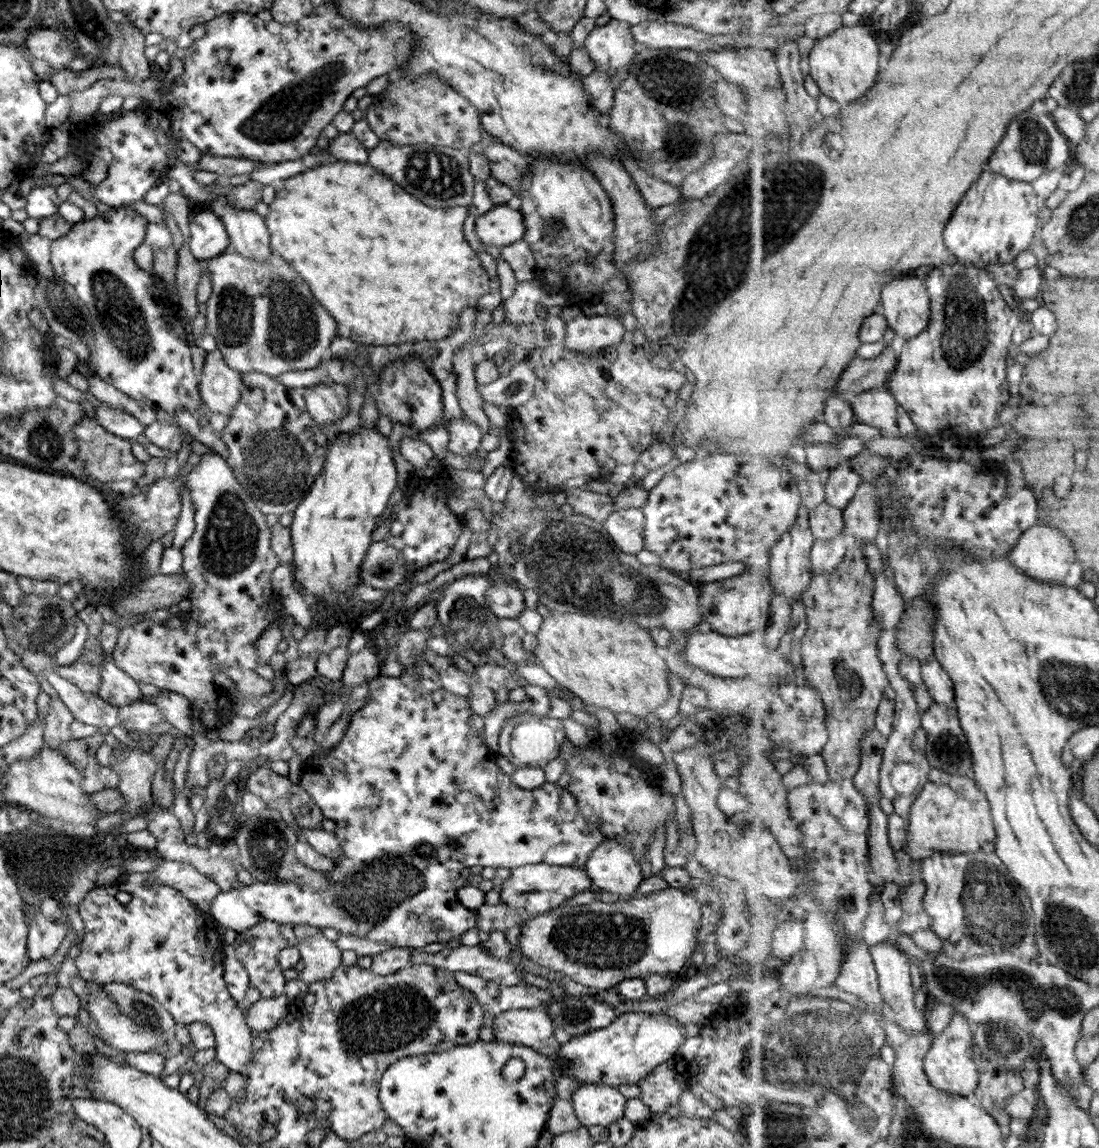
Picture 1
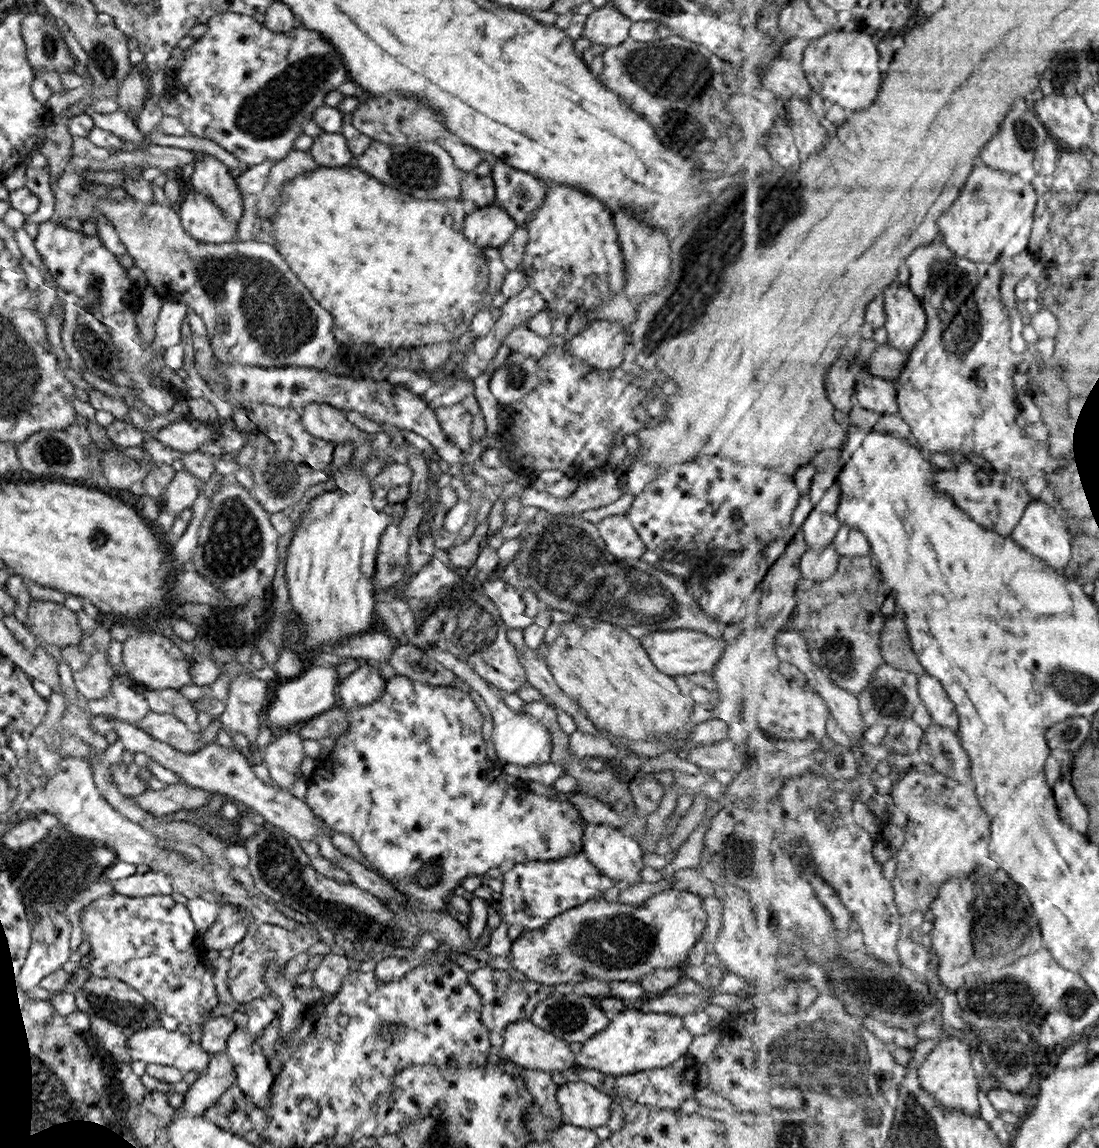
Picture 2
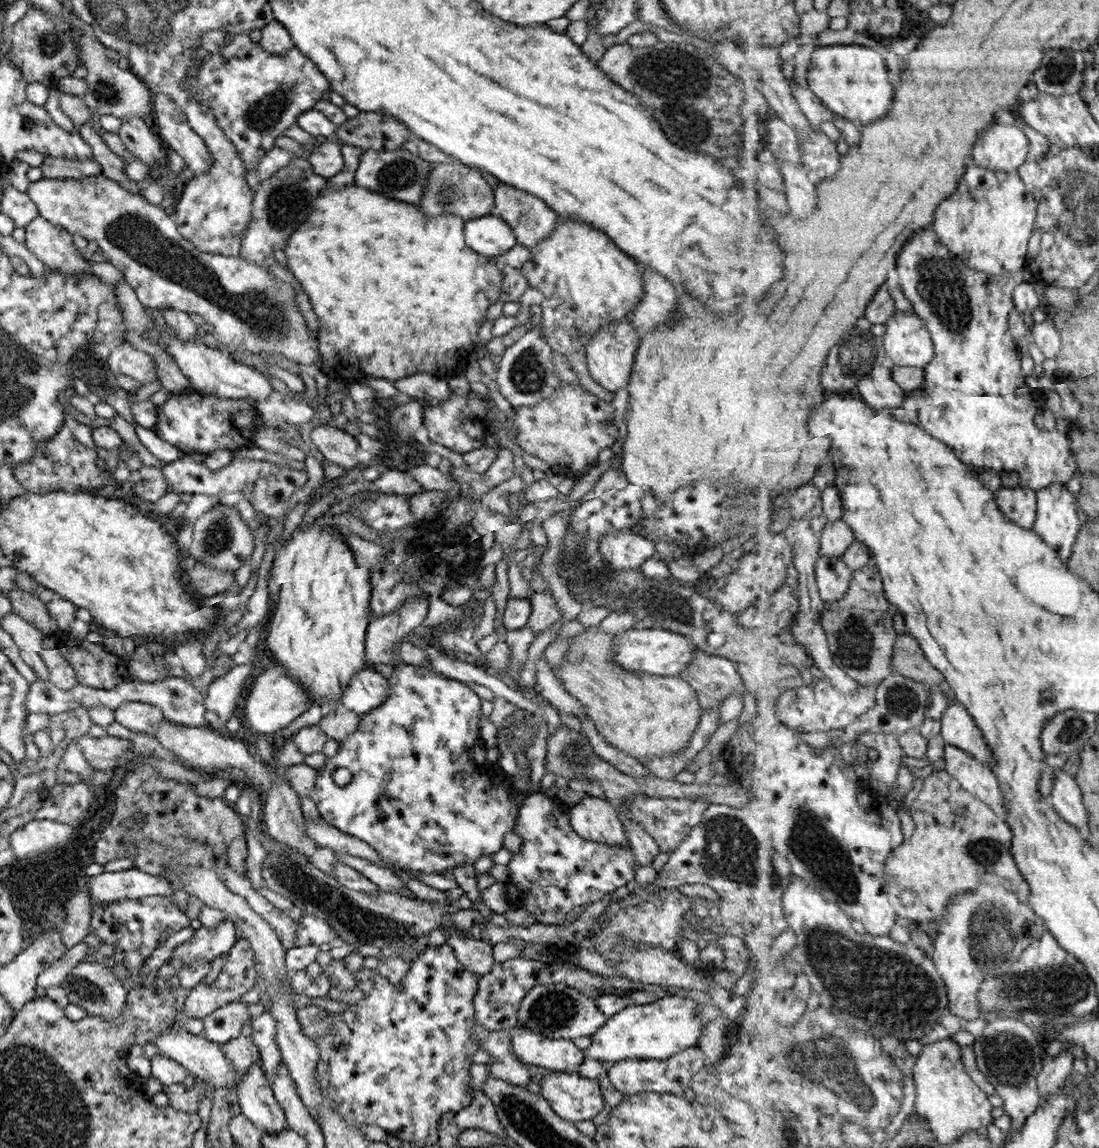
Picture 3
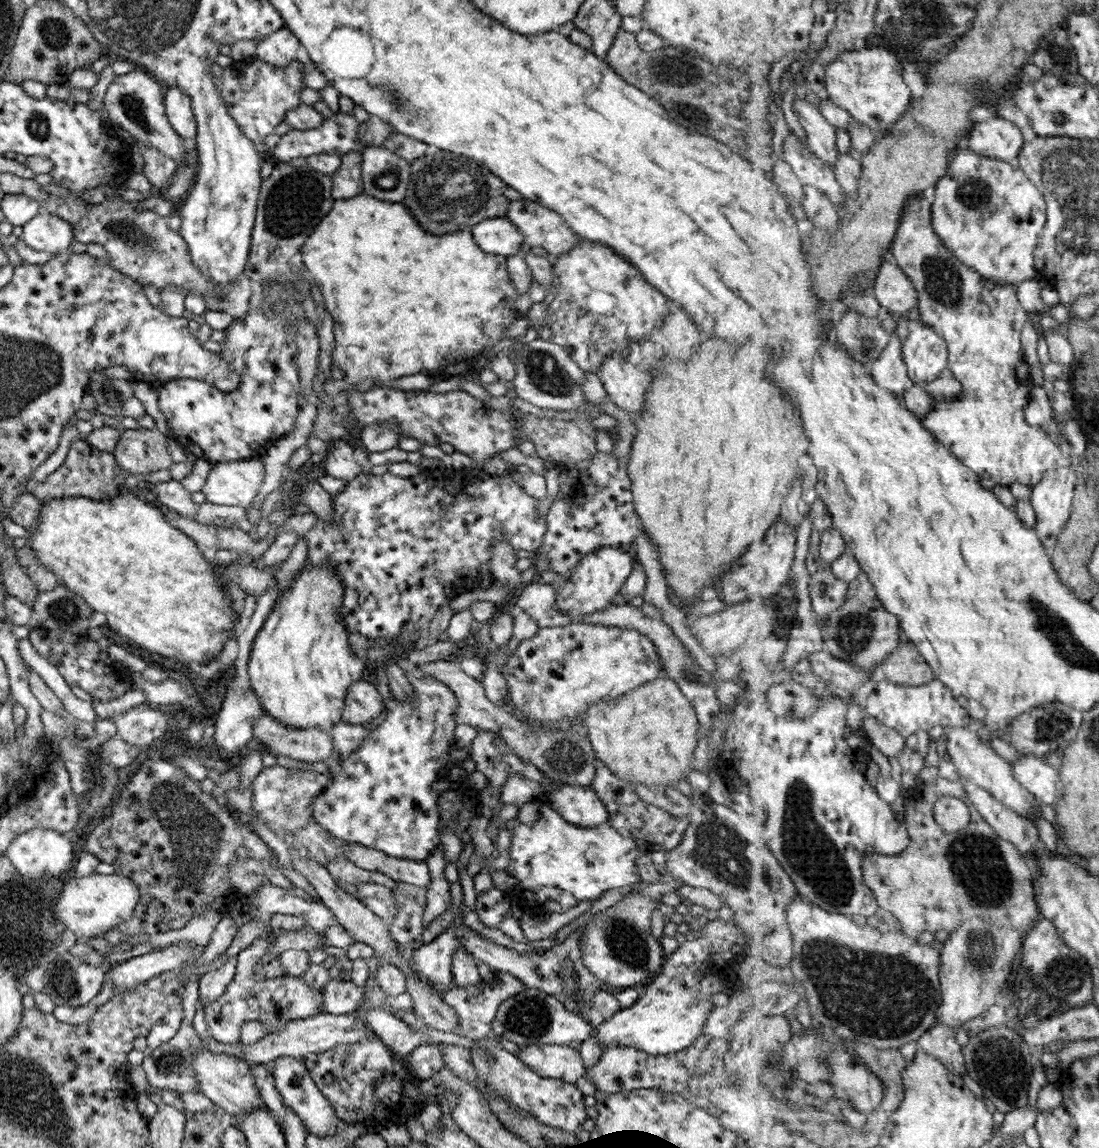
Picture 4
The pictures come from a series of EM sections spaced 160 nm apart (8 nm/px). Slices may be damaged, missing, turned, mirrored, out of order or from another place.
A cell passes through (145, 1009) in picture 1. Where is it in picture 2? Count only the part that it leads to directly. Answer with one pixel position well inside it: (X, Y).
(116, 1012)

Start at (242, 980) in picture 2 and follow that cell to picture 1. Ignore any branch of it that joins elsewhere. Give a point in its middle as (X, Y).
(257, 948)

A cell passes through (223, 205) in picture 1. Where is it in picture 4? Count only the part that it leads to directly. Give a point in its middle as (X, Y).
(176, 104)

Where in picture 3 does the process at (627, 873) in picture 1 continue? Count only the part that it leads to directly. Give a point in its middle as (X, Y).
(594, 819)

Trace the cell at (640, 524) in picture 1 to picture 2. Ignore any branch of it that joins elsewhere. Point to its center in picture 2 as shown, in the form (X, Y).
(621, 541)

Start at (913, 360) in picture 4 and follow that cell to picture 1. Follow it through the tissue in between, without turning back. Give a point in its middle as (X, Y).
(907, 303)

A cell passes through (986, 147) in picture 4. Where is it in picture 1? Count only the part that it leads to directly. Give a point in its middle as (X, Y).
(1033, 146)

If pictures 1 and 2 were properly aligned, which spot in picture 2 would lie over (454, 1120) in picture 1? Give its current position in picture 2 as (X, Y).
(460, 1124)

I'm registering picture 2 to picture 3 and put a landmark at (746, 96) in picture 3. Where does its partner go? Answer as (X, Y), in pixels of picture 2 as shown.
(747, 90)

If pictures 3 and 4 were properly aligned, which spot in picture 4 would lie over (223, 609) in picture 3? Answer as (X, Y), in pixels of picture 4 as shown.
(216, 611)

